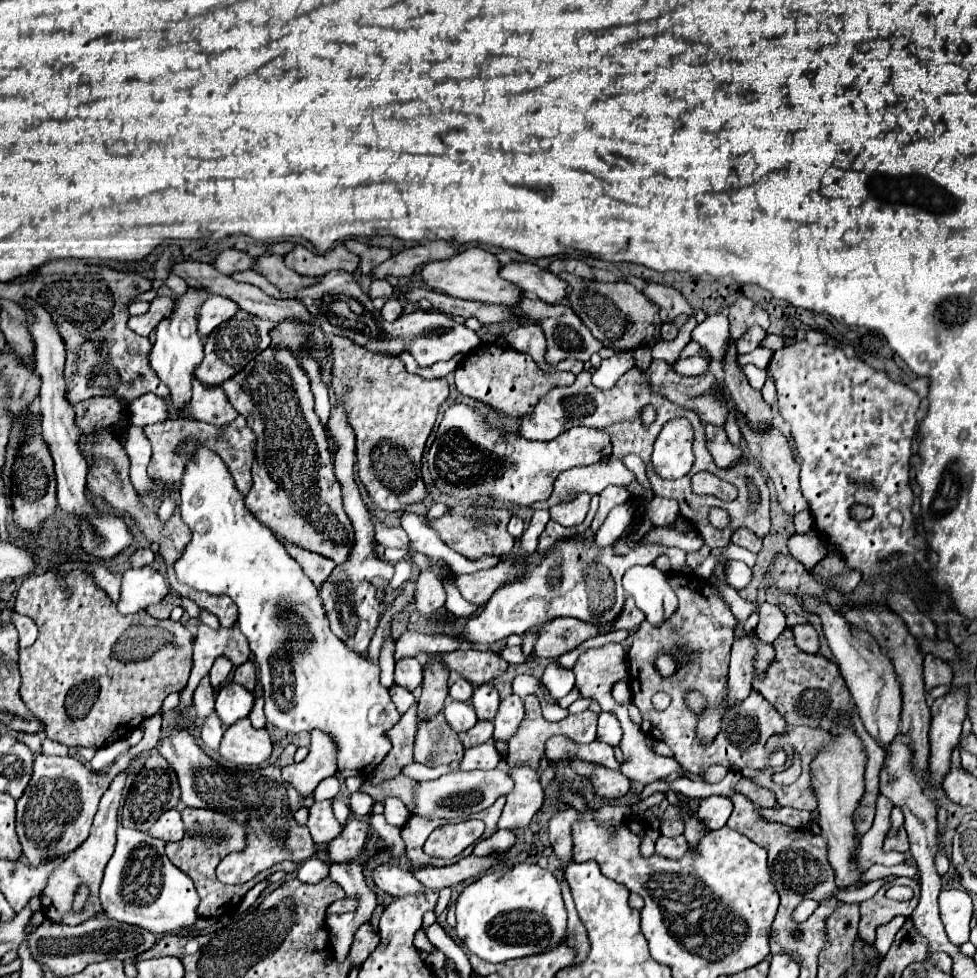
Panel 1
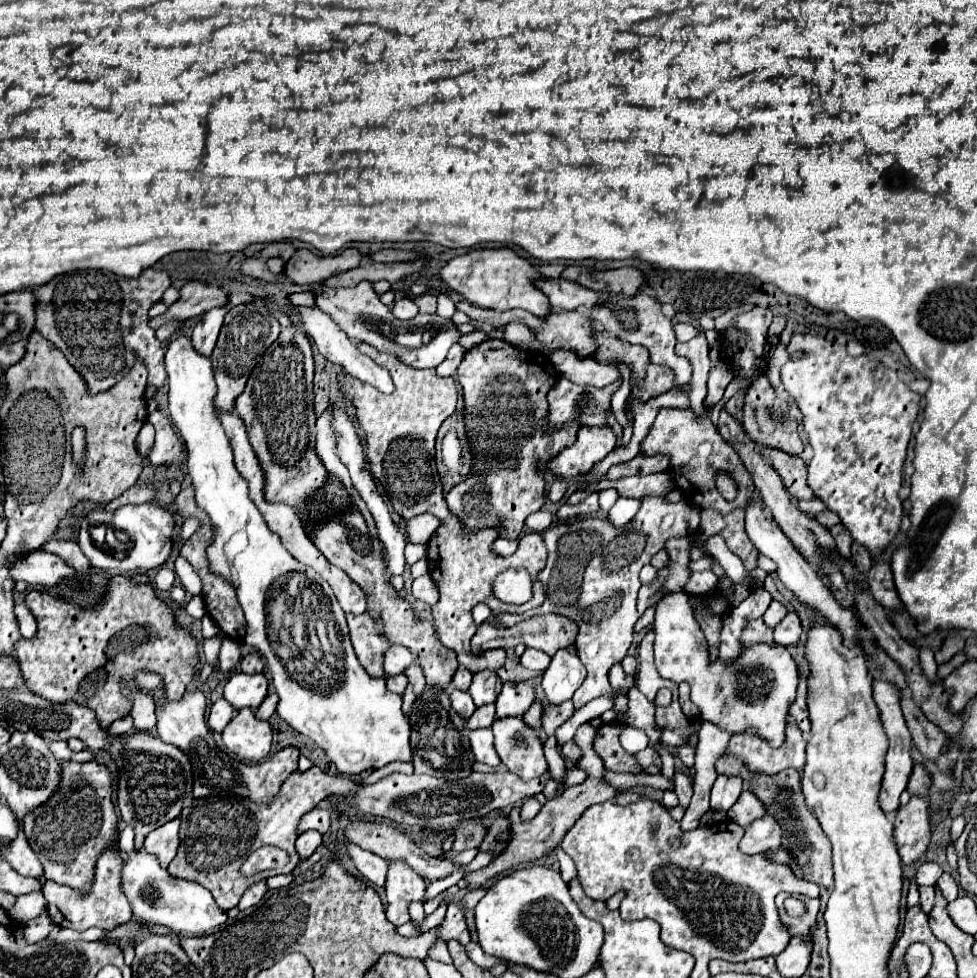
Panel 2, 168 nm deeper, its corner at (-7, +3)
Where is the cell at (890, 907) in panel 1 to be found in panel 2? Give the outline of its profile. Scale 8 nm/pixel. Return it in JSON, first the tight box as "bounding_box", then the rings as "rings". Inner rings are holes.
{"bounding_box":[919,887,935,913],"rings":[[[919,887],[919,893],[921,893],[921,907],[925,913],[929,913],[935,903],[935,887]]]}

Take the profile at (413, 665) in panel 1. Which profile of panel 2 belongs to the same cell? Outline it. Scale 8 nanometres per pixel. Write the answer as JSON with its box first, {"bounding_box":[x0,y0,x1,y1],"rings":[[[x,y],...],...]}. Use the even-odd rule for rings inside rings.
{"bounding_box":[383,645,417,675],"rings":[[[389,645],[389,649],[383,655],[383,669],[387,675],[399,675],[405,667],[409,667],[415,661],[417,657],[409,649],[401,645]]]}

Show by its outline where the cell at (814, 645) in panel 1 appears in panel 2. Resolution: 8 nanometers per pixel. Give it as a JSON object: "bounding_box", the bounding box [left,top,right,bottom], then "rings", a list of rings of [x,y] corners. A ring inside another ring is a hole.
{"bounding_box":[773,613,801,645],"rings":[[[787,613],[783,617],[781,623],[775,625],[773,629],[773,641],[779,643],[779,645],[795,645],[799,641],[799,635],[801,635],[801,623],[799,623],[799,617],[795,613]]]}

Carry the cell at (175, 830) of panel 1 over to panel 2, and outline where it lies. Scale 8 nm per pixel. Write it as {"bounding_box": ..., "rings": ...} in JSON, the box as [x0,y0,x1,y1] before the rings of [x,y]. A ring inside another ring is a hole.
{"bounding_box":[143,819,179,869],"rings":[[[173,819],[149,833],[143,847],[151,855],[155,855],[157,861],[167,869],[179,847],[179,819]]]}

